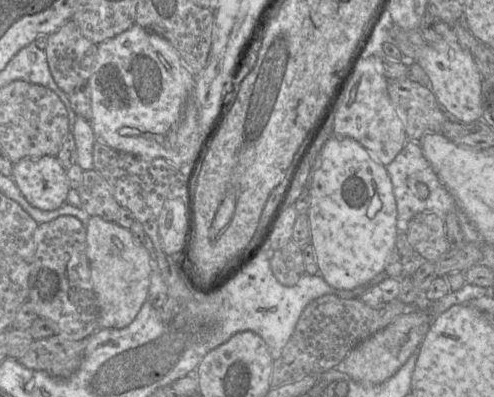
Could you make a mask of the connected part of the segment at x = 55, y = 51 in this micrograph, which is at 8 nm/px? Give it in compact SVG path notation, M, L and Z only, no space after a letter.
M71 19L48 35L45 48L48 66L63 92L69 94L76 85L89 79L97 49Z

